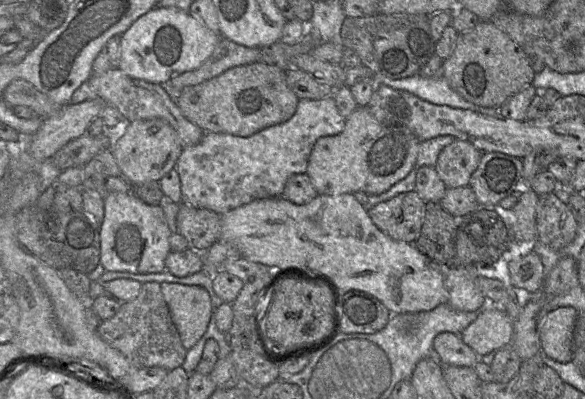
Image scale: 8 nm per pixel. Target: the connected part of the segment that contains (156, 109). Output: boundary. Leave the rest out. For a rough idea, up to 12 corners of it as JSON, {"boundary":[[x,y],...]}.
{"boundary":[[118,67],[92,74],[98,98],[125,123],[163,119],[184,148],[205,134],[189,121],[167,85]]}

